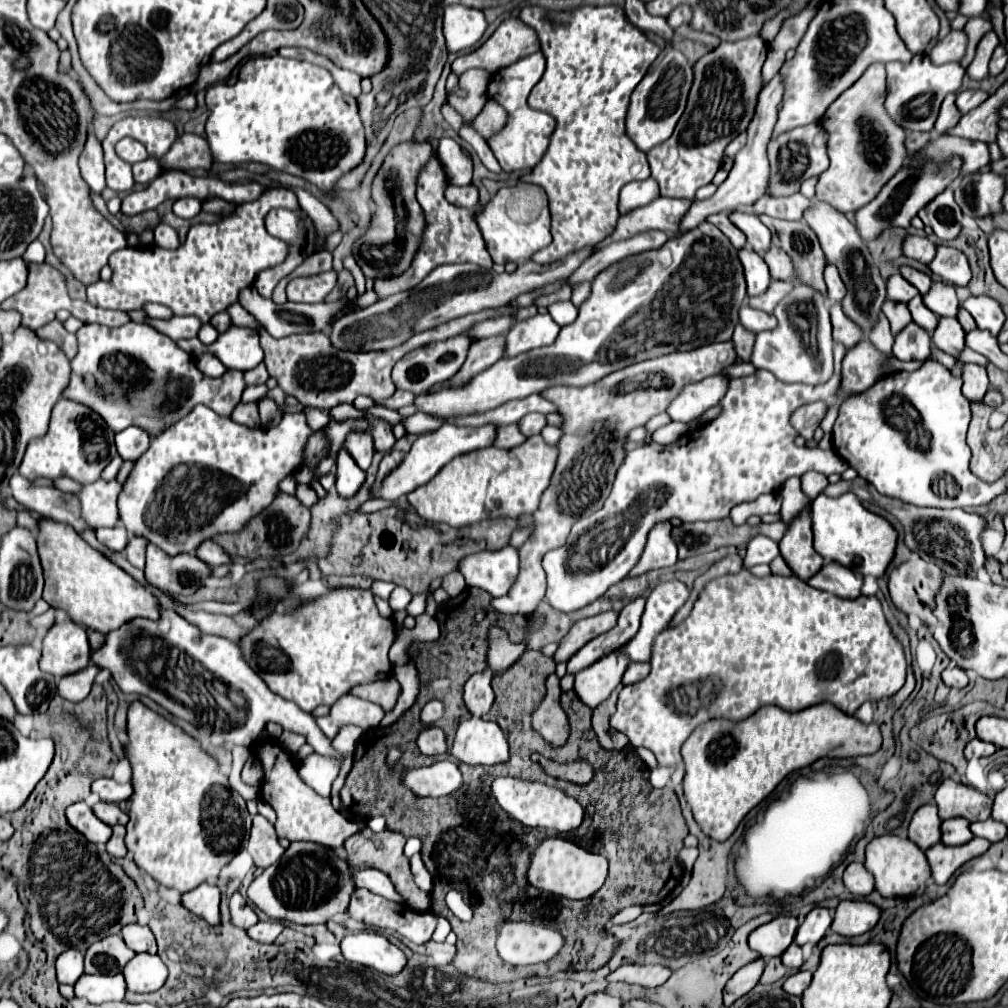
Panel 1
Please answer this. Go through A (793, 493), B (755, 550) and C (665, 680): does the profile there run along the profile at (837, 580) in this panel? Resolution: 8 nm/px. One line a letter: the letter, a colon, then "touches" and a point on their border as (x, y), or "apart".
A: apart
B: apart
C: touches (831, 593)

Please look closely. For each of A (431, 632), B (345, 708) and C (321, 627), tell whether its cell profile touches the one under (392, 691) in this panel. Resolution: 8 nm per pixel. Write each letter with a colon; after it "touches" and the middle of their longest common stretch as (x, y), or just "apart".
A: apart
B: touches (369, 700)
C: touches (370, 682)

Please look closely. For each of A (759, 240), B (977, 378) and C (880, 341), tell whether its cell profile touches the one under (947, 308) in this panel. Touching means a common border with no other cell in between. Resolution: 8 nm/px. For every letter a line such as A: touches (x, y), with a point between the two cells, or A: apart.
A: apart
B: apart
C: apart

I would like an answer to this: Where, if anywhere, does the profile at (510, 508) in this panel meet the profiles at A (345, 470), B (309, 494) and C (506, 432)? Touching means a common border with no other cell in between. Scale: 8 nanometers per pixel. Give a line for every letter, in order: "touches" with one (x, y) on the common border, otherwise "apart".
A: apart
B: apart
C: touches (510, 448)

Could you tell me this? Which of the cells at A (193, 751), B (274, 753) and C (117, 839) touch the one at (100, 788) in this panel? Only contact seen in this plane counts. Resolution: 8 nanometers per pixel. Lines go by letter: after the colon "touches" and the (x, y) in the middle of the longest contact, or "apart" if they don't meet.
A: touches (130, 796)
B: apart
C: apart

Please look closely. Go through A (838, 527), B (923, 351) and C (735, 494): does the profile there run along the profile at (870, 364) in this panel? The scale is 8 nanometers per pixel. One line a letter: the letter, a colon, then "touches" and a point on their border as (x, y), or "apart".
A: apart
B: touches (904, 360)
C: touches (841, 374)

